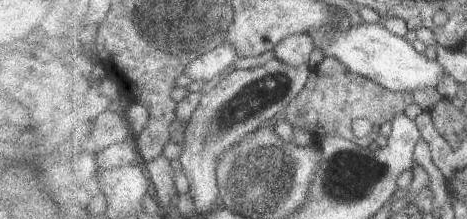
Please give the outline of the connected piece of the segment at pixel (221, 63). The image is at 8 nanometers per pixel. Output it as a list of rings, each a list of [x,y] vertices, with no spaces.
[[[220,44],[212,51],[194,58],[186,67],[185,73],[194,82],[207,82],[227,70],[240,58],[236,50],[228,44]]]

